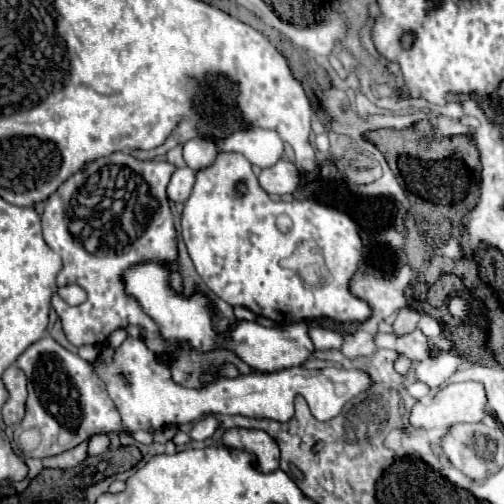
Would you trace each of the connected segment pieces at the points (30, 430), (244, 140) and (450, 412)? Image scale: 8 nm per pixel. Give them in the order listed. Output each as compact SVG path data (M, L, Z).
M46 334L30 344L18 356L16 366L26 374L28 382L26 416L14 430L14 444L24 458L46 458L66 452L100 432L126 432L94 366L60 346L52 336Z
M246 128L230 134L222 142L222 146L218 146L218 150L238 152L246 156L252 166L268 168L284 156L284 142L278 132L270 132L264 128Z
M456 382L444 386L440 392L436 392L430 398L422 398L416 402L416 406L410 412L410 422L416 428L424 430L440 430L448 428L460 422L480 422L490 414L486 404L486 390L478 382Z

